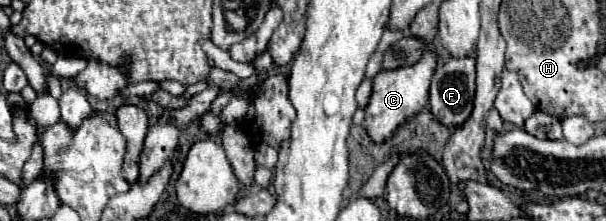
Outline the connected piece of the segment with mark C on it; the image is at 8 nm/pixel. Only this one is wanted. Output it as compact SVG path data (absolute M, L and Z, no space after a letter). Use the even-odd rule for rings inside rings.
M426 50L418 64L396 70L380 70L372 78L372 96L364 108L366 132L372 138L372 142L384 142L408 116L420 112L428 104L428 86L434 68L436 68L436 54L434 50Z

